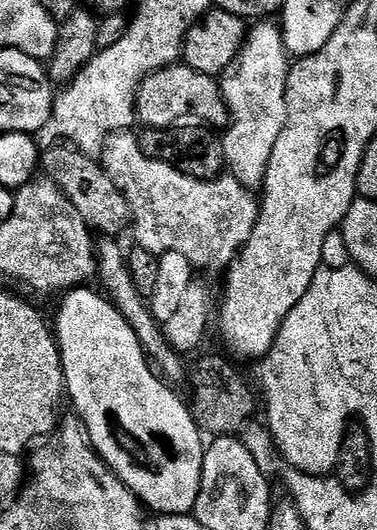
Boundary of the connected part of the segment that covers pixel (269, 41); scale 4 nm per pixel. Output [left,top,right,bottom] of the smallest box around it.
[220,19,290,191]

